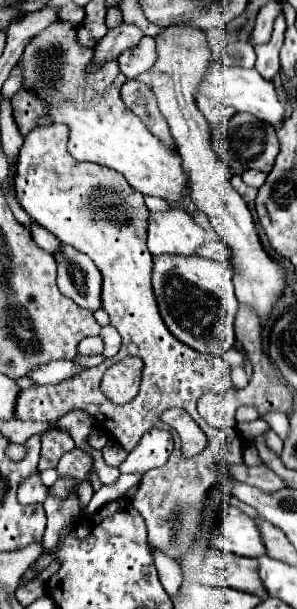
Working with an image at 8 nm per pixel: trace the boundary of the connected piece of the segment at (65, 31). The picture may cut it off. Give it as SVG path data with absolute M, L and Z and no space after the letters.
M56 20L28 42L18 60L18 68L22 70L22 90L34 92L42 102L46 102L54 124L68 126L68 152L76 160L114 168L142 194L160 196L168 202L180 200L186 192L178 152L164 148L164 144L148 132L142 120L124 106L120 100L120 86L126 78L116 60L100 64L92 74L86 72L94 62L94 48L82 46L76 34L76 24Z

